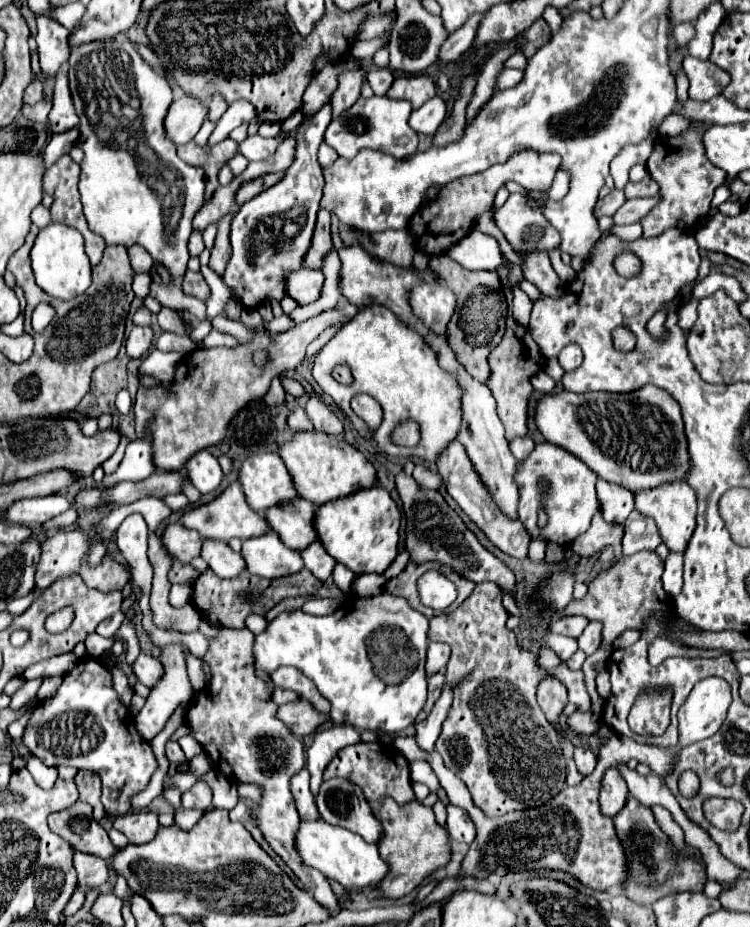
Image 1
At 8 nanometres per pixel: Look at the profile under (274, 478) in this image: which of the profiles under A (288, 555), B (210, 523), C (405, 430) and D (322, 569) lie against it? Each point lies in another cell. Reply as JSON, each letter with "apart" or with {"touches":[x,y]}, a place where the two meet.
{"A":"apart","B":{"touches":[247,501]},"C":"apart","D":"apart"}

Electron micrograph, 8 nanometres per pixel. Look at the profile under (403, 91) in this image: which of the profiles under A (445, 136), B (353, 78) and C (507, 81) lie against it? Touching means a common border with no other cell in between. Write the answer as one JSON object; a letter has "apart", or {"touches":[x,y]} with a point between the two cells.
{"A":"apart","B":"apart","C":"apart"}

